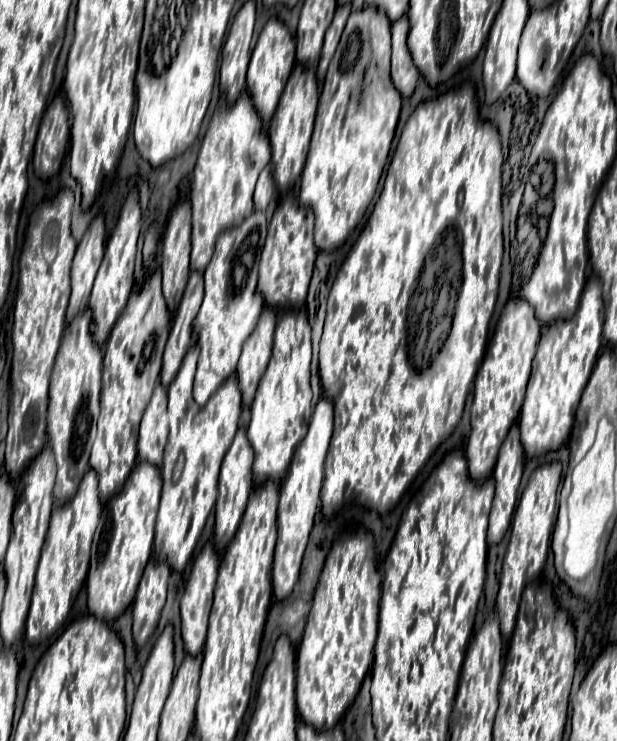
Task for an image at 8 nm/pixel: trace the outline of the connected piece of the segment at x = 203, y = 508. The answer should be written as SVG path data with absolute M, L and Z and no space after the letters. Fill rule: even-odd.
M195 344L187 350L181 368L173 382L167 388L169 396L169 440L165 446L161 476L163 476L163 494L159 506L153 543L153 558L167 560L167 564L181 572L201 536L205 520L212 512L217 500L217 476L221 460L231 446L231 440L237 432L237 420L241 412L241 390L237 384L237 376L231 374L211 396L211 400L199 408L191 396L191 384L195 374L197 348ZM179 452L185 454L185 466L179 480L173 480L173 466L177 462Z

